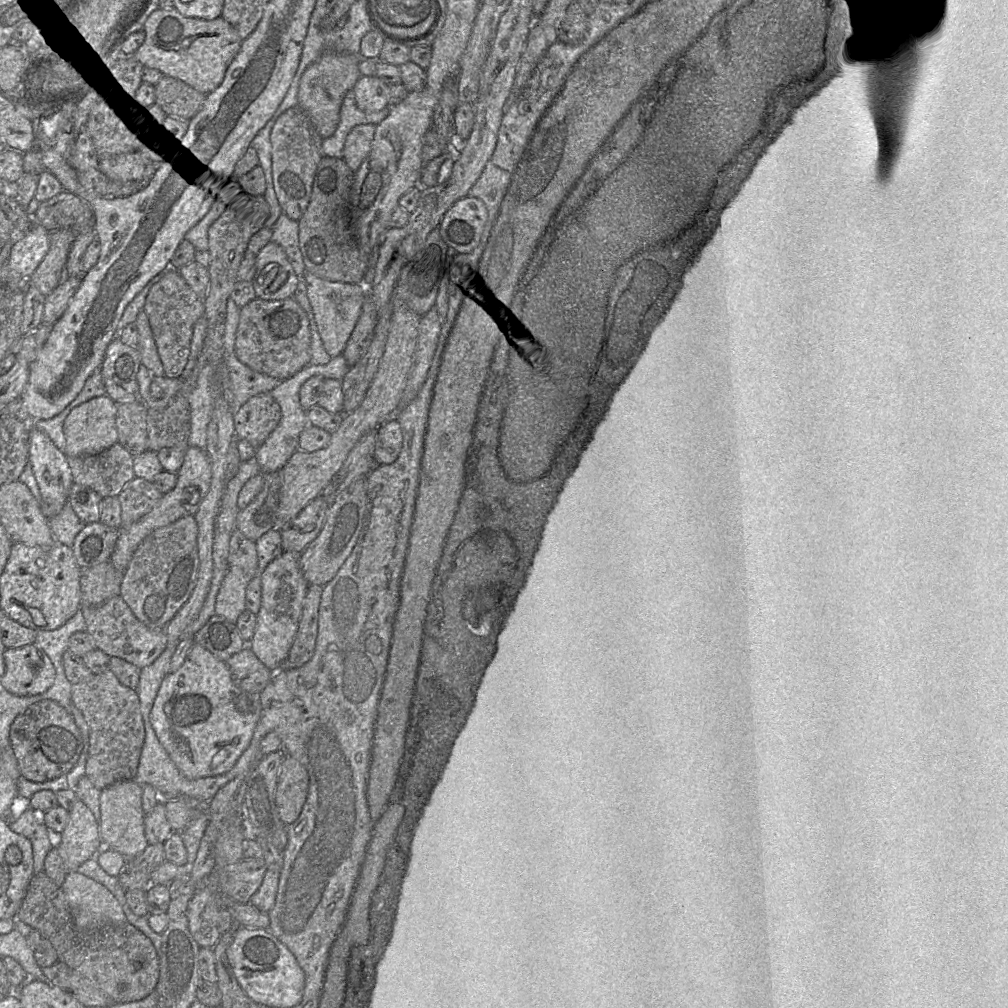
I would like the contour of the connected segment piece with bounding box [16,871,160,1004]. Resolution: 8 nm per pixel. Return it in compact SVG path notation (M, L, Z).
M44 871L33 875L16 917L50 941L57 953L58 962L65 963L90 981L108 995L113 1004L140 1001L156 988L160 975L159 957L151 940L127 921L121 925L101 929L78 929L74 924L62 886L58 886Z

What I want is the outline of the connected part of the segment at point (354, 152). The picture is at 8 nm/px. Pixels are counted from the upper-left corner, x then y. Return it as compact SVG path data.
M375 124L357 125L347 135L343 159L353 171L360 167L369 154L376 126Z

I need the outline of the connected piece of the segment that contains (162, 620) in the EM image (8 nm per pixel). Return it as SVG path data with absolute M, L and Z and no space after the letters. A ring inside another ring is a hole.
M185 516L150 533L138 546L126 568L120 597L147 628L165 630L189 600L198 579L198 527L194 516Z

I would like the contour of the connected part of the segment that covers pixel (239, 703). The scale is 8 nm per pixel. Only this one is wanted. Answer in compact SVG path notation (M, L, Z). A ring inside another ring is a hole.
M194 644L181 667L163 679L150 723L179 771L198 779L223 774L236 764L251 742L260 714L260 695L238 687L225 661Z

